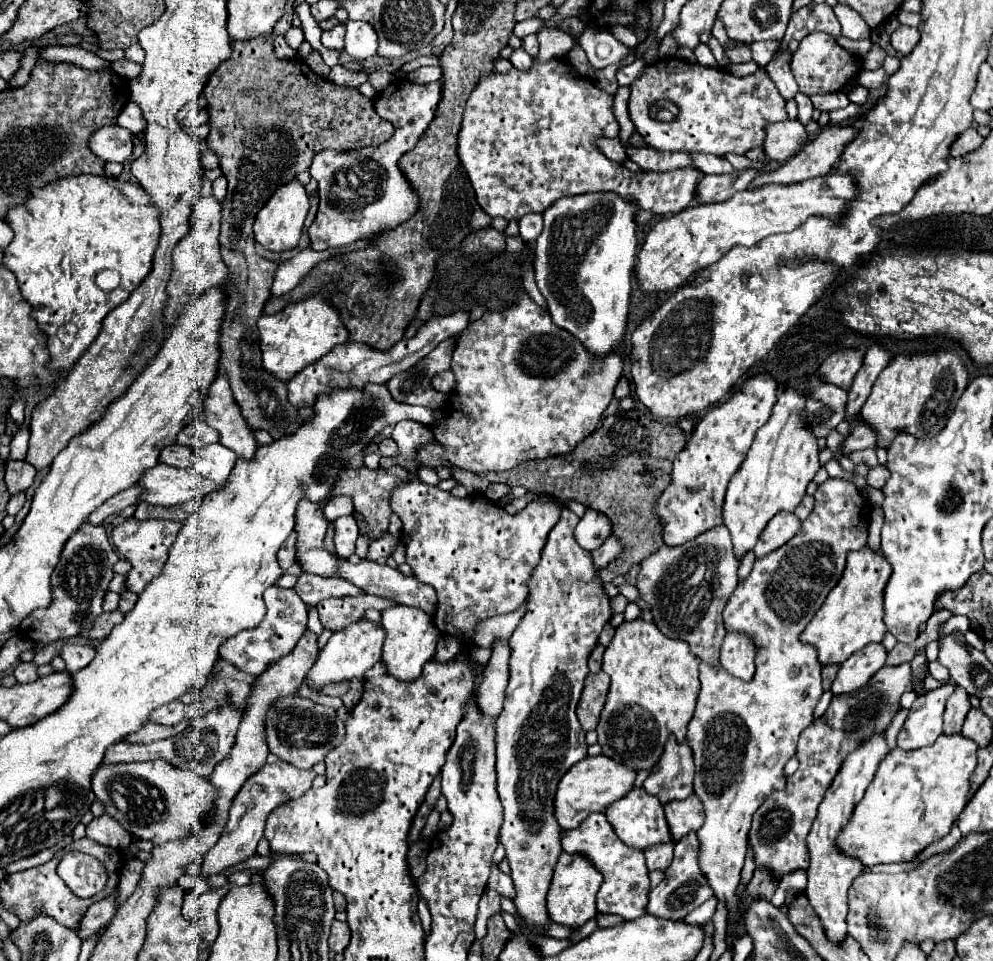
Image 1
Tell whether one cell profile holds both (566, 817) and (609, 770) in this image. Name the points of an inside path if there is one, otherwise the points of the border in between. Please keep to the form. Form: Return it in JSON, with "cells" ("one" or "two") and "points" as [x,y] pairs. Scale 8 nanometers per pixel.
{"cells":"one","points":[[563,796]]}

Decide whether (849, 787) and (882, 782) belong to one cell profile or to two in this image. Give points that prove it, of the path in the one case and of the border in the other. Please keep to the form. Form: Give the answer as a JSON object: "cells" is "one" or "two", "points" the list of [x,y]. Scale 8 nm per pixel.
{"cells":"two","points":[[835,840],[841,829],[847,825],[855,805],[865,796],[865,791],[871,784],[879,763],[889,751],[892,751]]}

